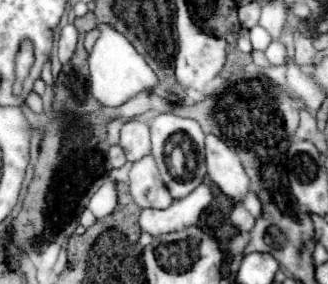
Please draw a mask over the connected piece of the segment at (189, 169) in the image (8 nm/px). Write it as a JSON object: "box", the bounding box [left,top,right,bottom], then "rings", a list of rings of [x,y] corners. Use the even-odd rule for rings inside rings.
{"box":[150,113,206,199],"rings":[[[164,113],[164,115],[158,115],[152,123],[150,123],[150,129],[152,129],[152,155],[158,163],[158,169],[162,173],[162,179],[164,179],[164,185],[168,187],[168,191],[172,193],[174,199],[182,199],[186,197],[188,193],[192,193],[206,177],[206,163],[204,163],[204,133],[200,129],[200,125],[196,121],[190,121],[190,119],[184,119],[184,117],[178,117],[174,113]],[[170,147],[178,147],[182,151],[182,157],[184,157],[184,173],[182,175],[174,175],[170,171],[170,165],[168,165],[168,149]]]}

